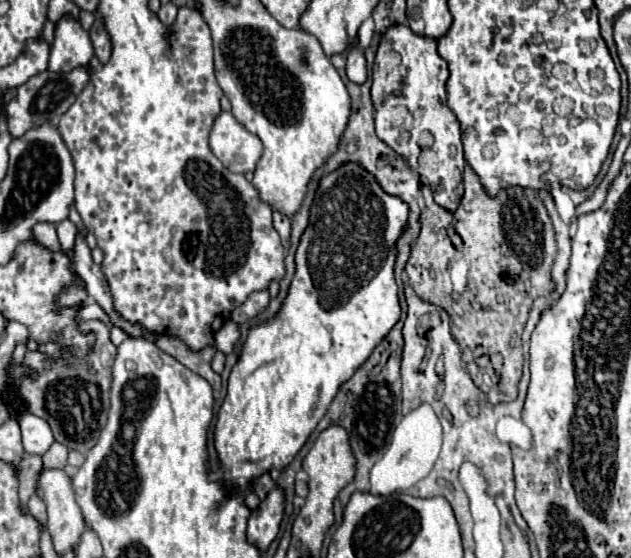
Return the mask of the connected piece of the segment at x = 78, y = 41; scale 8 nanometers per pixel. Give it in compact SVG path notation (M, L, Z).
M62 18L56 24L56 36L50 50L50 72L72 72L74 68L86 68L94 50L90 48L88 32L82 30L74 18Z

